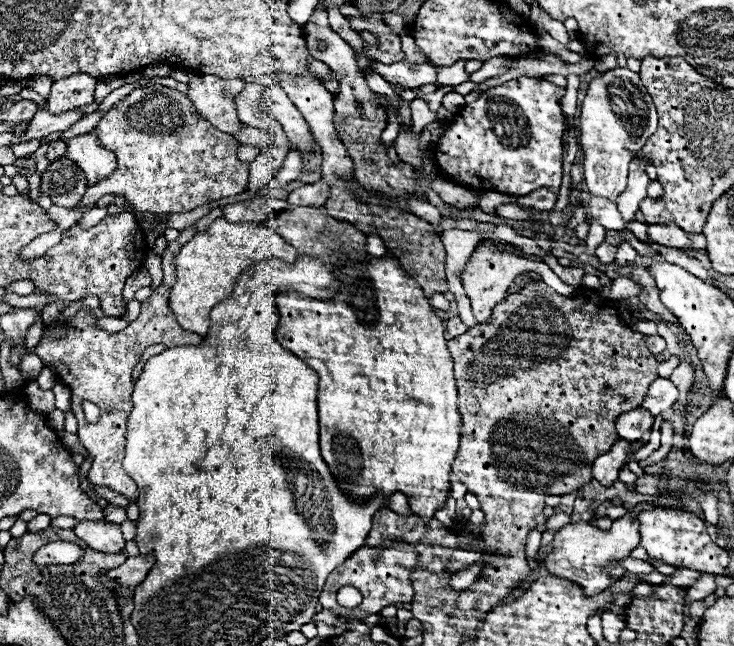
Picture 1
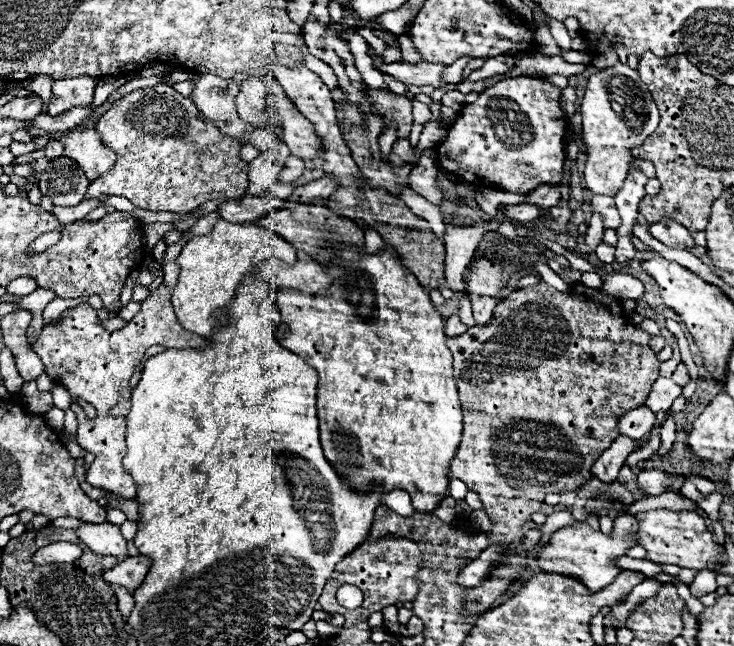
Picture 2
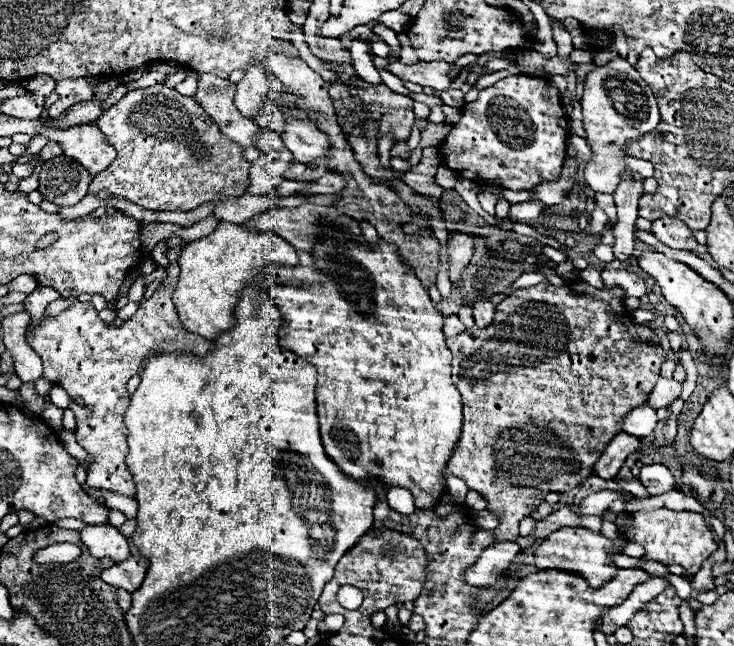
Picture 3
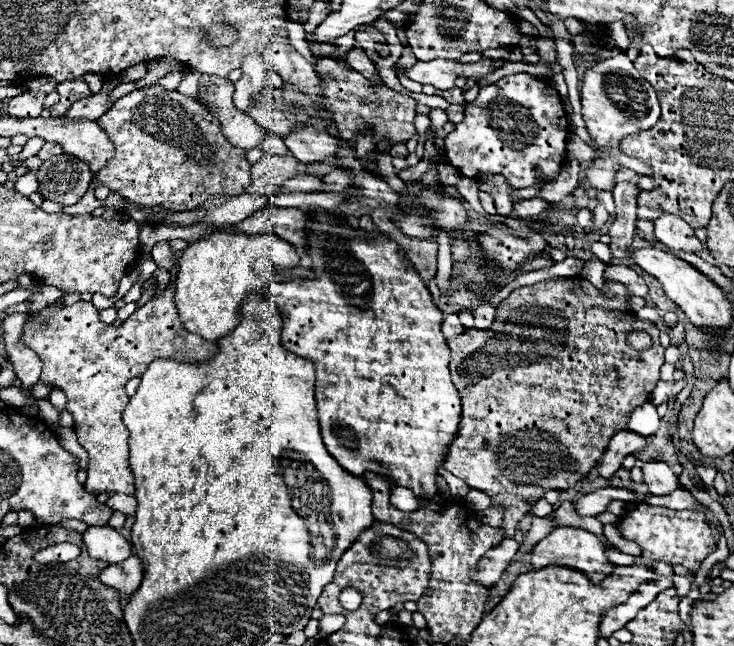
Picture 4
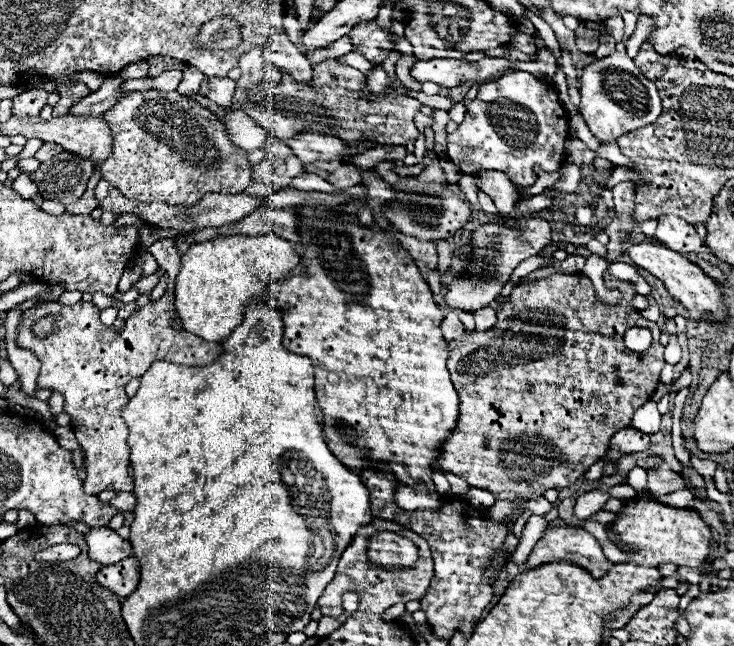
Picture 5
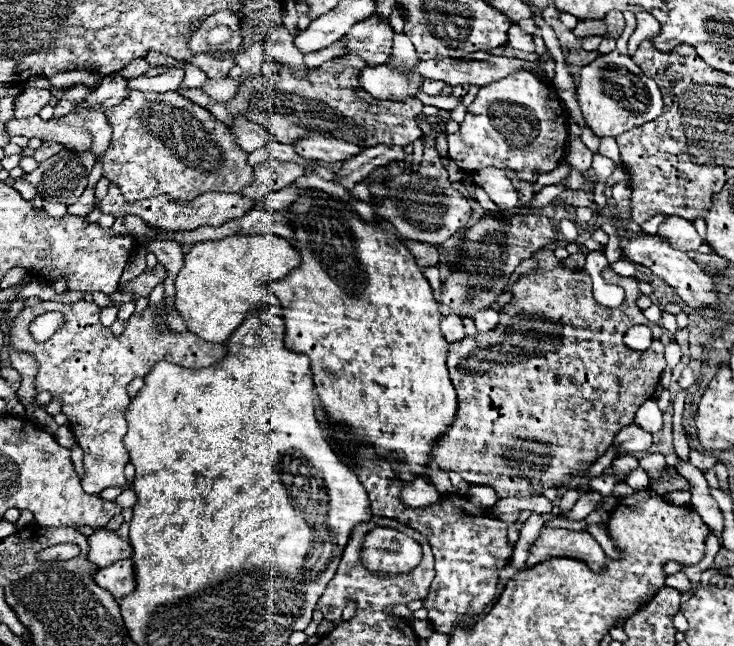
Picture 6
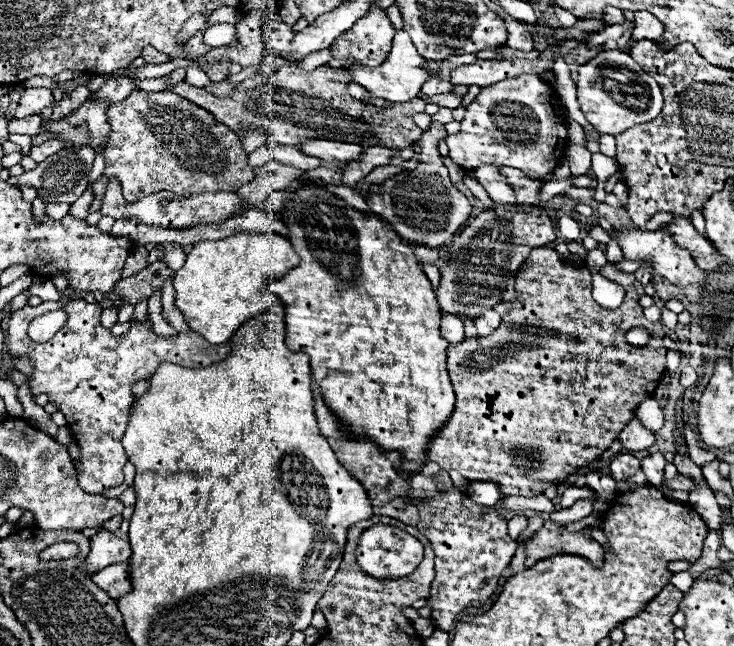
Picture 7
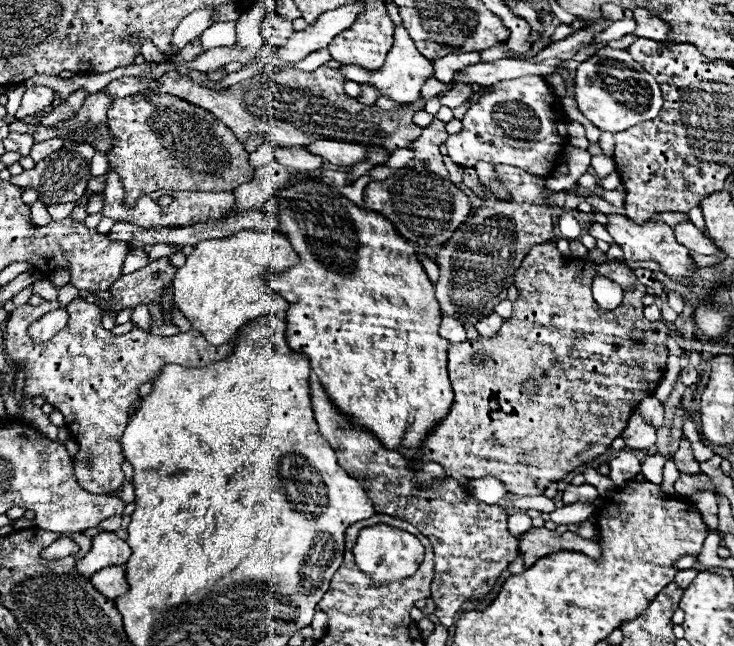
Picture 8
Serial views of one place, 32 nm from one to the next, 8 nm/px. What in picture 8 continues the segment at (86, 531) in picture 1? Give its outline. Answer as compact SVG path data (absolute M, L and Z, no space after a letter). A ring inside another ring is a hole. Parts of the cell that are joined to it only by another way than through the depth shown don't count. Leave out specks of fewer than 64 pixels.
M100 532L92 538L92 548L84 556L84 560L78 560L76 568L86 578L90 578L94 572L106 568L106 566L118 566L128 562L132 550L126 540L118 538L114 532Z

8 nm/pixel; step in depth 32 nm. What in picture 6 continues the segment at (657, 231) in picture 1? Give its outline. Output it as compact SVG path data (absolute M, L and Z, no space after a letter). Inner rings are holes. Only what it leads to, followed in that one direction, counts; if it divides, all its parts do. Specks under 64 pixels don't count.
M668 216L660 226L658 226L658 236L666 238L670 246L684 250L684 252L702 252L702 254L712 254L712 248L700 238L696 228L678 216Z

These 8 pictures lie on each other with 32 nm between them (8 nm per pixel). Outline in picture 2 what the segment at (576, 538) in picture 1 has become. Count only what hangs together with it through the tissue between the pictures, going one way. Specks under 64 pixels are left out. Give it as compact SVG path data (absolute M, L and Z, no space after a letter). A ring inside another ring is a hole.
M630 514L618 516L614 520L612 534L602 534L600 530L590 528L584 522L564 526L560 530L556 530L552 534L552 540L538 550L538 558L534 562L544 572L562 574L562 576L580 580L586 586L598 586L598 590L602 590L604 584L612 584L612 580L622 572L622 568L616 566L616 560L620 556L626 556L626 550L638 544L638 540L636 540L638 524L634 520L636 518Z

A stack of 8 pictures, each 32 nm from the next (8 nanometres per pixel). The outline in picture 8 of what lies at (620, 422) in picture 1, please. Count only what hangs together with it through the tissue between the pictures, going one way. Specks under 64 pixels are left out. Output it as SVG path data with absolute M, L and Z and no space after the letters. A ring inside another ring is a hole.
M646 396L646 400L640 402L638 414L644 418L646 424L652 424L654 428L660 428L664 424L664 408L662 402L654 396Z

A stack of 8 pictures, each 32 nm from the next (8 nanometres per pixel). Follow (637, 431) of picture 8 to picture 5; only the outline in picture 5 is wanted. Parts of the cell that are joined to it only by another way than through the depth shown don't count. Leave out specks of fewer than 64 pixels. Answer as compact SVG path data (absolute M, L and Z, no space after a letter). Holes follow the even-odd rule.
M626 428L616 432L616 436L610 440L610 450L606 452L608 462L602 468L604 476L612 476L616 472L618 460L626 456L628 452L634 454L638 450L646 450L650 446L650 436L642 436L642 432L634 432L634 428Z

